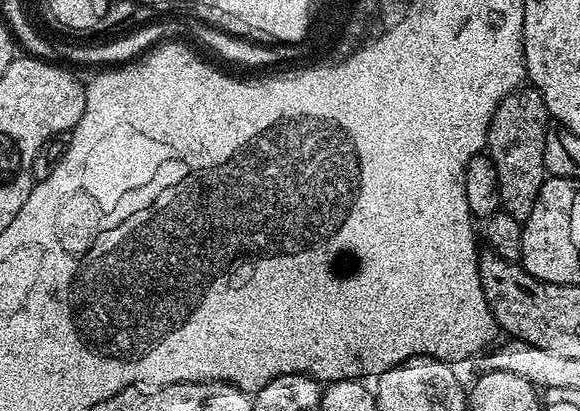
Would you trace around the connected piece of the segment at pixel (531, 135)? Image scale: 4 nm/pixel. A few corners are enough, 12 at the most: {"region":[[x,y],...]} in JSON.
{"region":[[523,86],[497,106],[486,155],[520,222],[546,182],[549,113]]}

